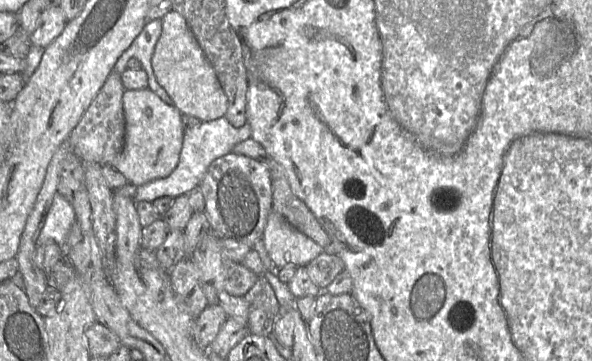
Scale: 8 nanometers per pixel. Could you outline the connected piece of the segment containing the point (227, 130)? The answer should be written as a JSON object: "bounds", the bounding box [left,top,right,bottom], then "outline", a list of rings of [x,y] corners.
{"bounds":[133,116,252,204],"outline":[[[224,116],[216,120],[201,122],[189,130],[185,130],[177,167],[165,178],[155,179],[138,186],[133,197],[135,204],[137,201],[153,202],[163,196],[176,198],[180,195],[188,195],[200,185],[207,169],[215,159],[232,152],[236,144],[251,138],[251,134],[252,129],[248,122],[240,128],[235,128]]]}

